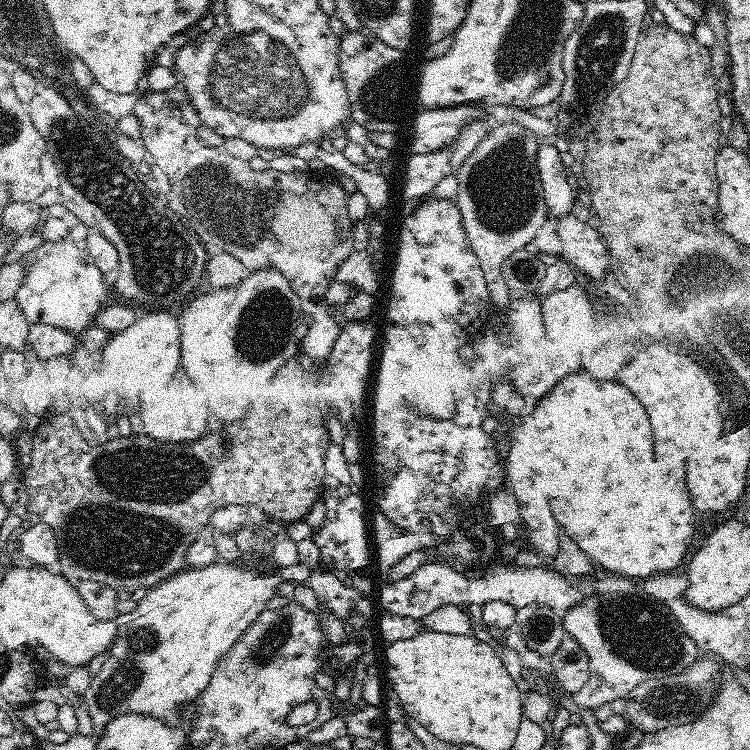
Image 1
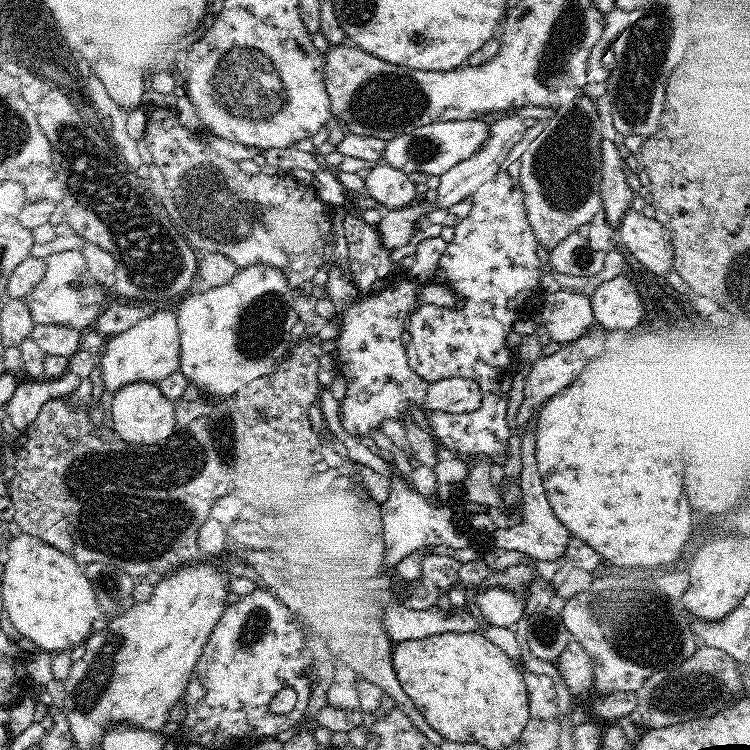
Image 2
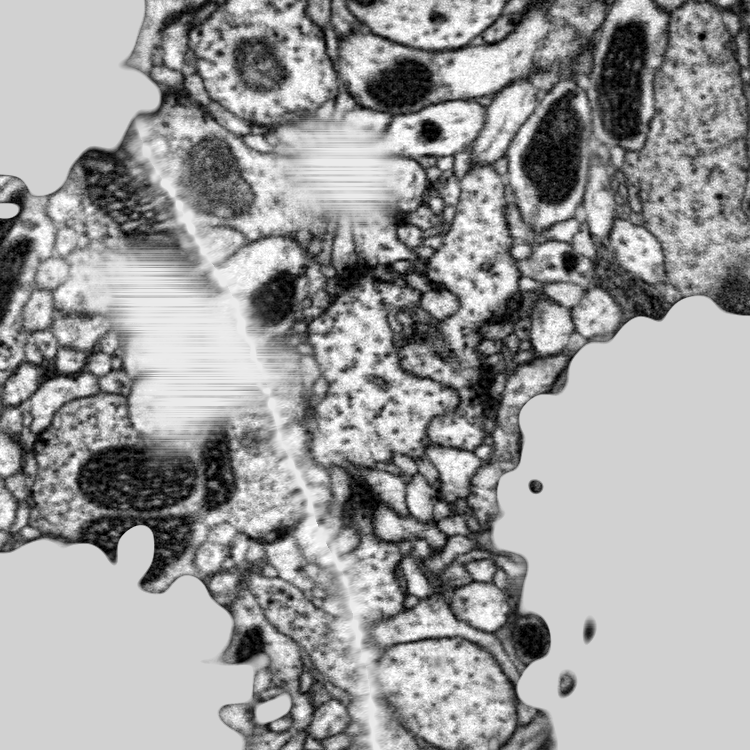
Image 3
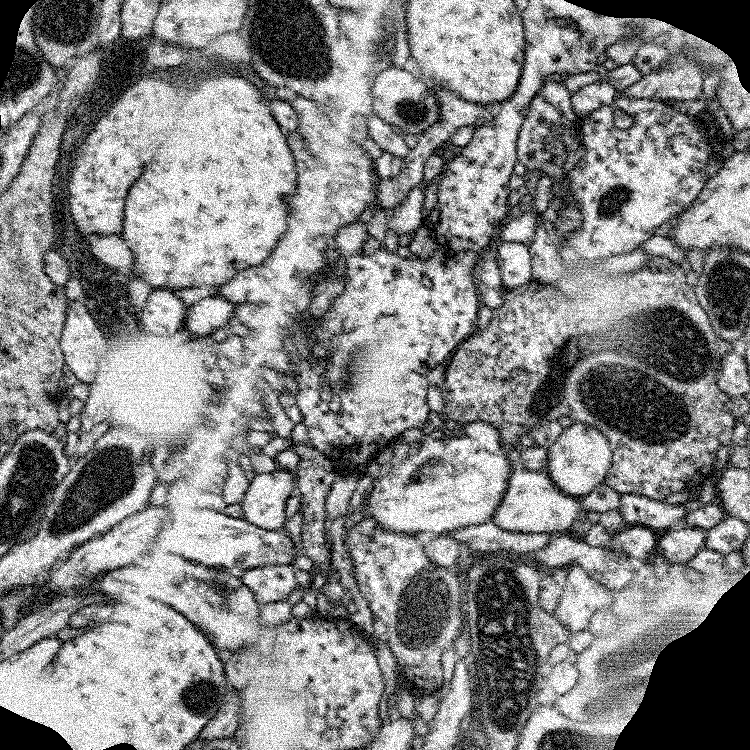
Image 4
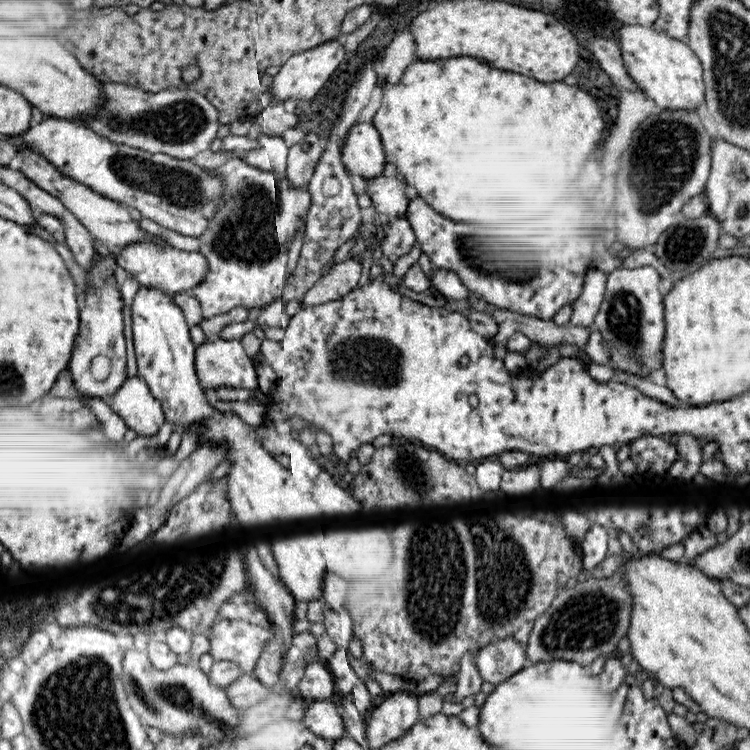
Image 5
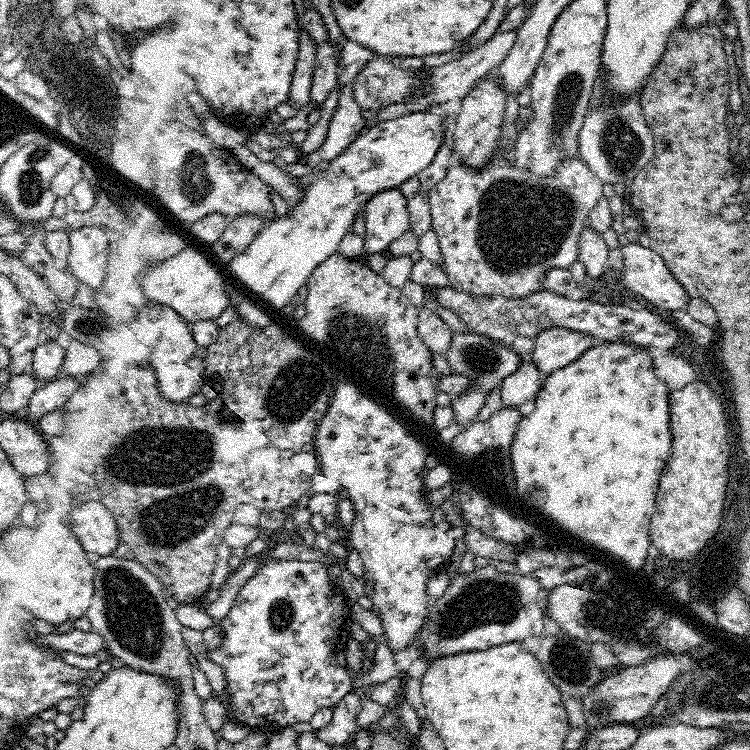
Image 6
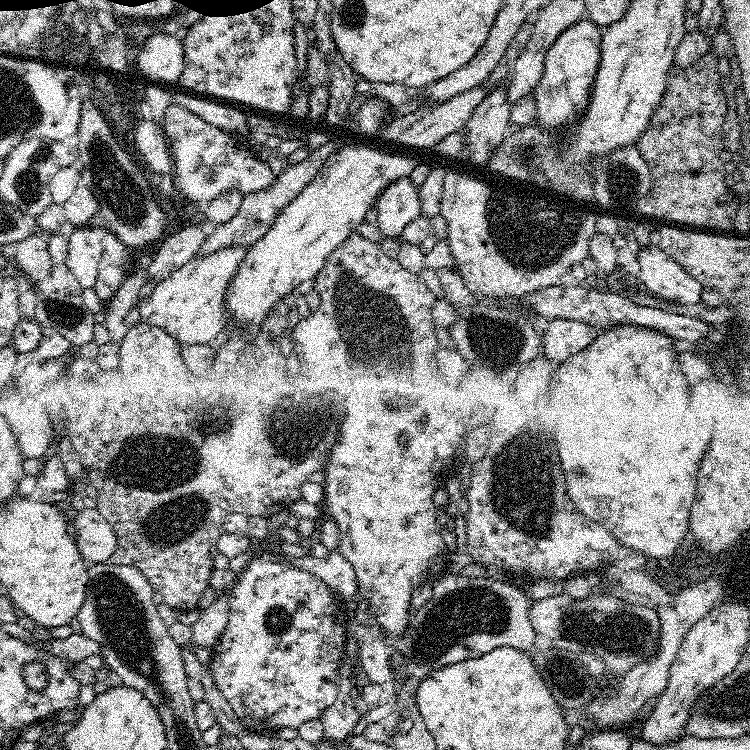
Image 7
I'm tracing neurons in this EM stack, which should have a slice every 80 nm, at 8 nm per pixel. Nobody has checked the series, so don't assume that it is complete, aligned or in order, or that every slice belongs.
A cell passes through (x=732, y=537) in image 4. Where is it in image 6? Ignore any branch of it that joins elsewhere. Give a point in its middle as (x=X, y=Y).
(x=18, y=392)

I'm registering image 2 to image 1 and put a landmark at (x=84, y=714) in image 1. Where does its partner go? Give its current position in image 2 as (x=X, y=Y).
(x=63, y=708)

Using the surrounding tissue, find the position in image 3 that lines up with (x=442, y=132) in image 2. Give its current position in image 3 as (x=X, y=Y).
(x=451, y=110)

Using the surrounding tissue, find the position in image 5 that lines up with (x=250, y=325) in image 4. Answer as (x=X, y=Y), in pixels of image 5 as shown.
(x=380, y=229)

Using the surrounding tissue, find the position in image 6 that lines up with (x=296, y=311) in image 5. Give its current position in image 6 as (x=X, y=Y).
(x=406, y=292)

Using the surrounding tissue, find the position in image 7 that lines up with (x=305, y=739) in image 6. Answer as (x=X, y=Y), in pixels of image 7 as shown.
(x=297, y=745)

